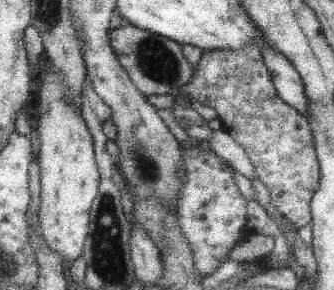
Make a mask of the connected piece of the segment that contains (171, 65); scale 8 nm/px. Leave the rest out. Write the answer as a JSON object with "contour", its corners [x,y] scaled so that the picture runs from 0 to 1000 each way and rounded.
{"contour":[[[368,79],[356,97],[326,100],[326,148],[398,290],[437,331],[539,307],[575,266],[578,224],[551,203],[542,152],[497,128]]]}

